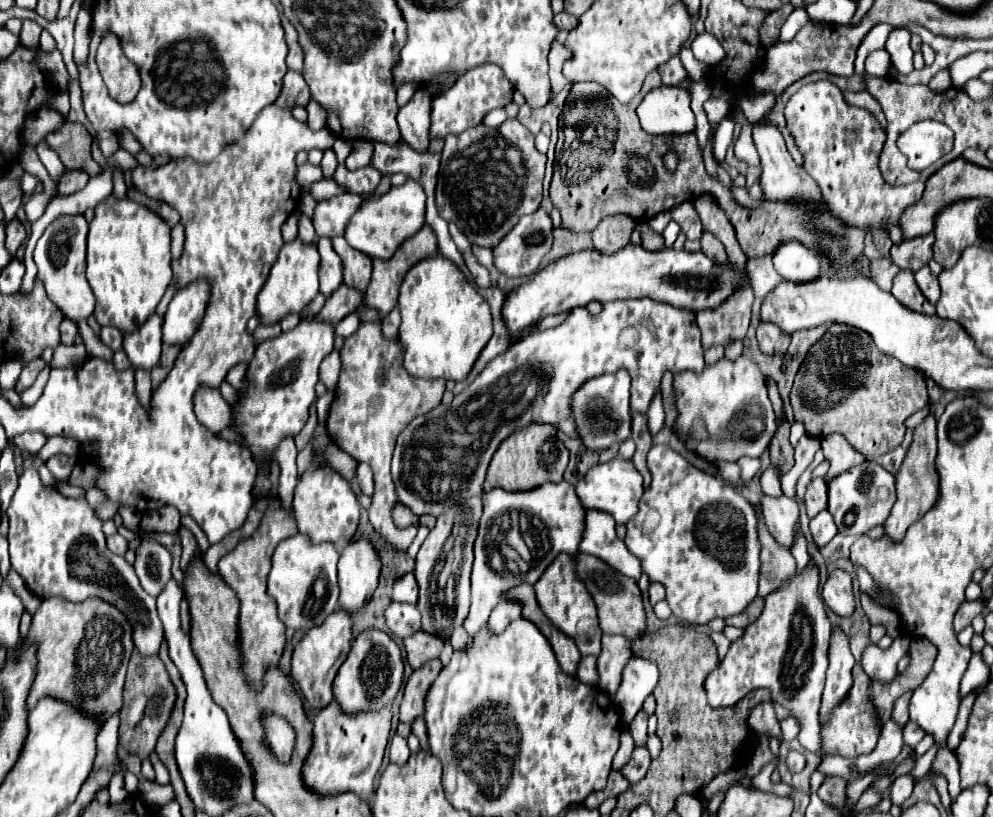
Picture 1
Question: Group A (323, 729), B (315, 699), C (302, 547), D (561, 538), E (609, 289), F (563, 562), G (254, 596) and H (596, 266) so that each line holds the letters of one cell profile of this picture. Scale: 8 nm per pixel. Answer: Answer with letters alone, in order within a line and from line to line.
A
B
C
D
E H
F
G

